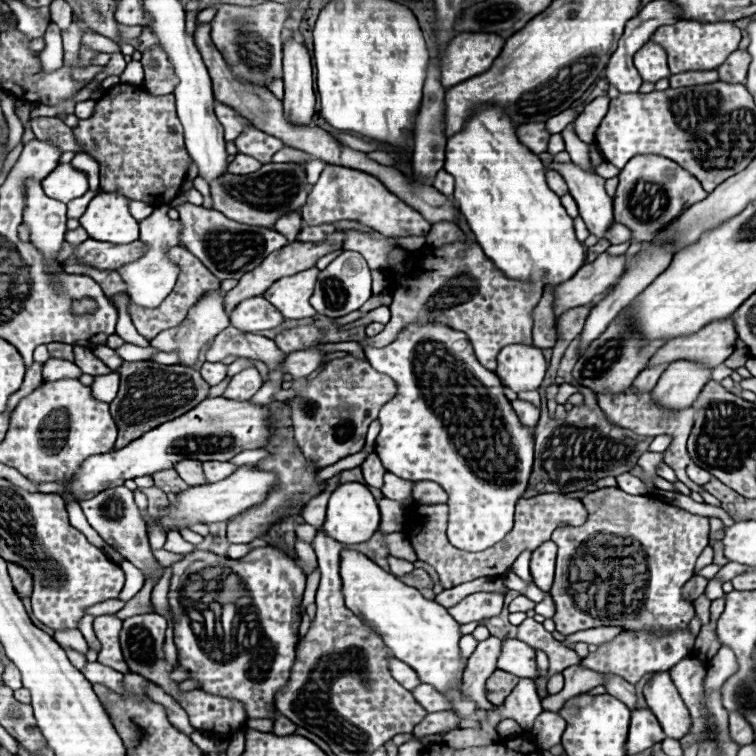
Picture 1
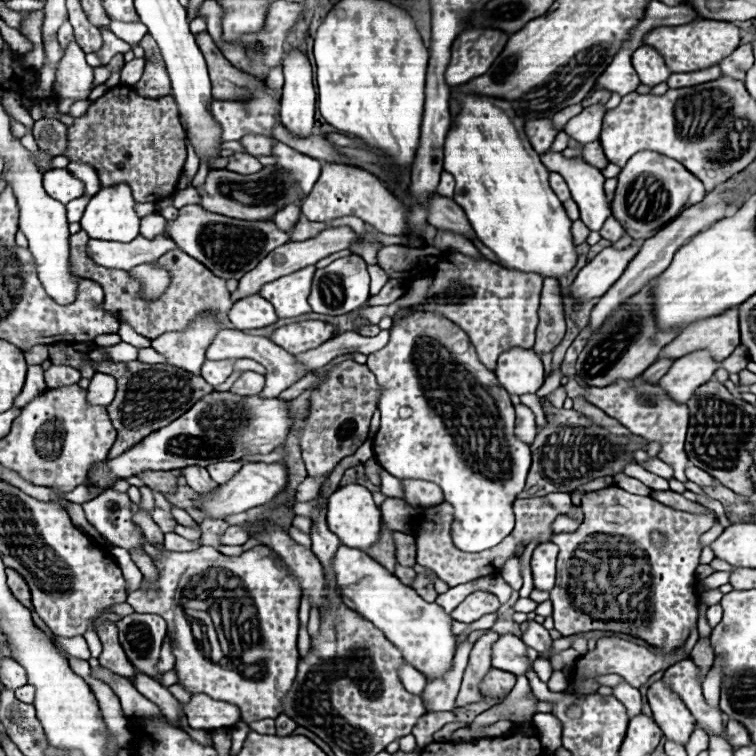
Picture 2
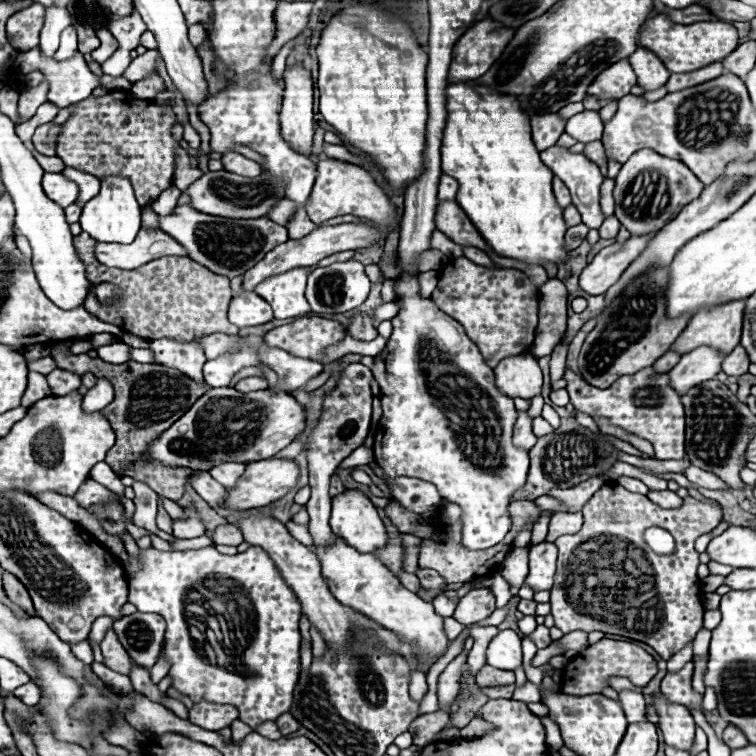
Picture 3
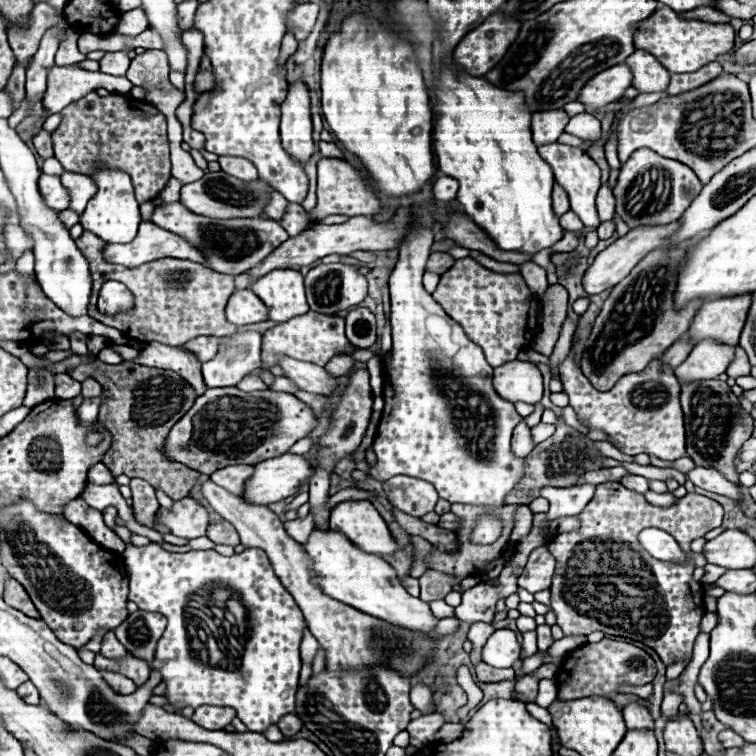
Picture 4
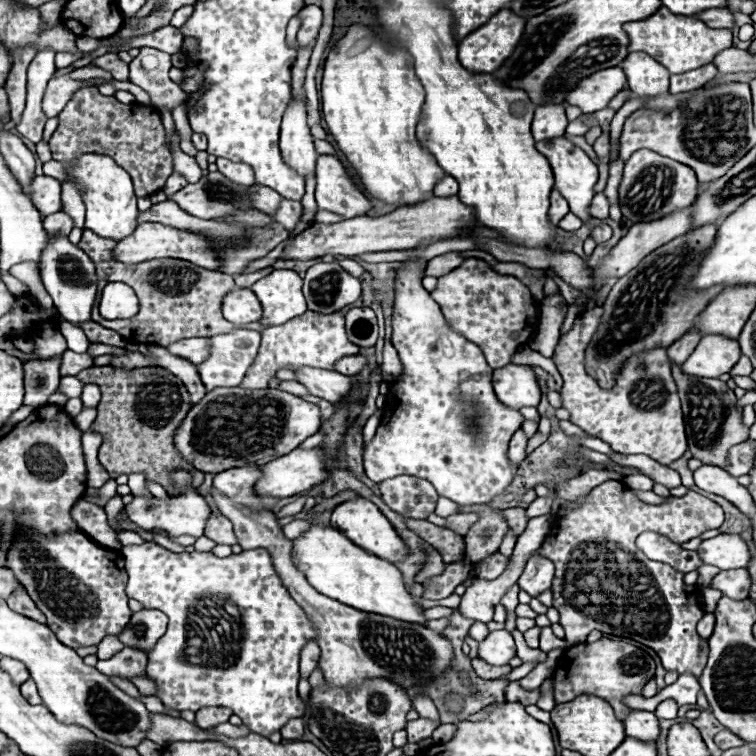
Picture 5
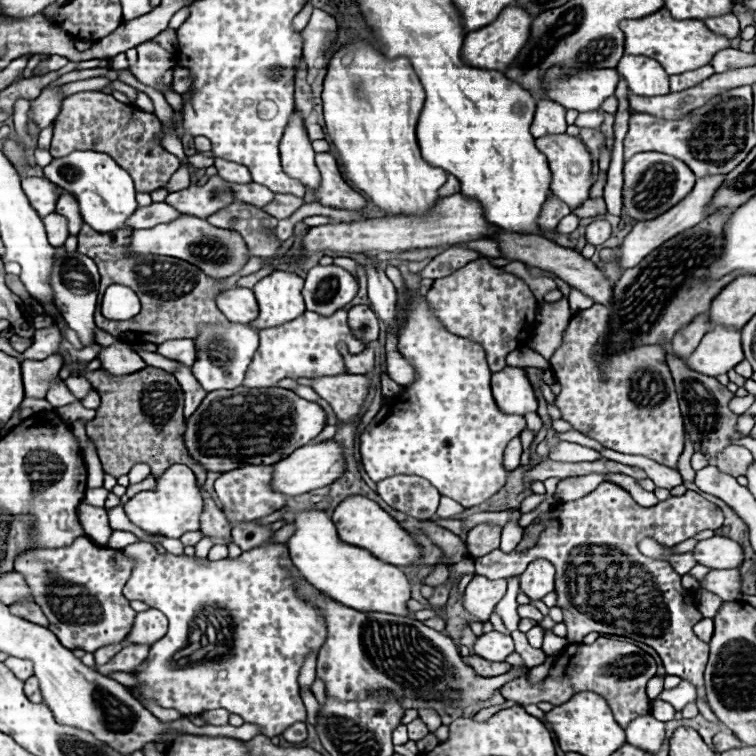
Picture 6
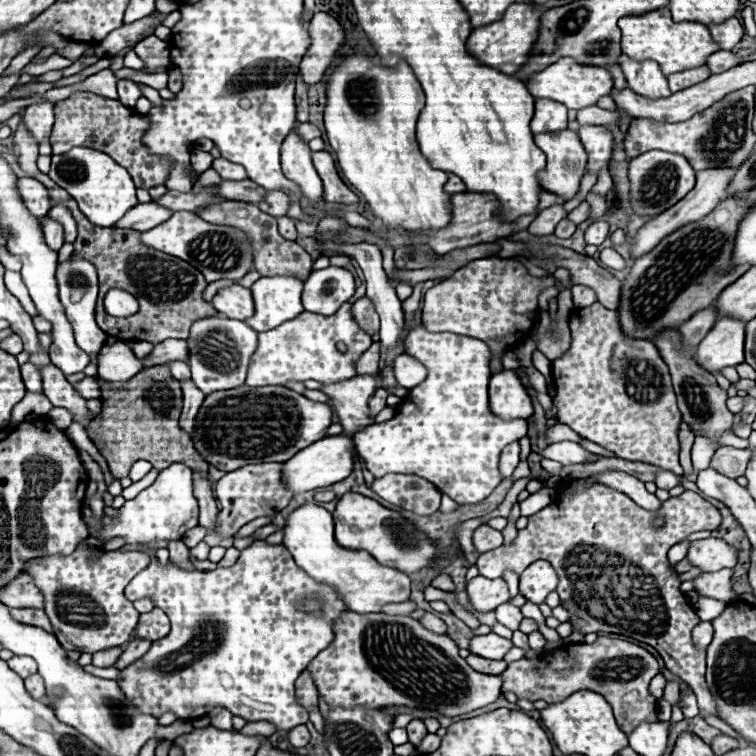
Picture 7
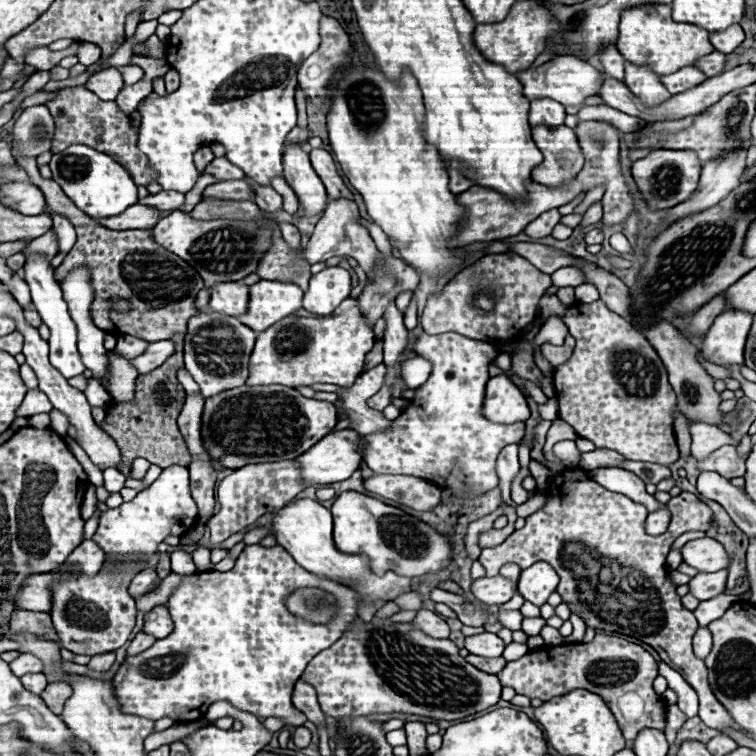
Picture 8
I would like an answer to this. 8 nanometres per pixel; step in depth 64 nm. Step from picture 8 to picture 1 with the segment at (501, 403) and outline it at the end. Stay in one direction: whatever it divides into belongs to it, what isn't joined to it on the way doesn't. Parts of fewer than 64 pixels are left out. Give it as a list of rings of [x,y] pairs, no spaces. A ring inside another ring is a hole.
[[[512,344],[498,354],[496,374],[514,392],[538,390],[546,372],[542,350],[536,346]]]

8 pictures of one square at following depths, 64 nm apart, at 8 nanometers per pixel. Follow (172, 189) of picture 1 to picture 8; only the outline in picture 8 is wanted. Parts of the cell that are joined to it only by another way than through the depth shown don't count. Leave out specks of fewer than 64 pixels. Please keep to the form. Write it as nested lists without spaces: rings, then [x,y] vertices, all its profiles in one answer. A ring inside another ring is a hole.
[[[72,86],[54,90],[54,98],[46,102],[48,110],[56,120],[56,134],[52,142],[52,152],[58,154],[70,144],[86,144],[100,152],[116,154],[132,172],[138,186],[146,186],[156,180],[156,172],[148,168],[148,158],[136,148],[138,128],[130,126],[130,118],[116,106],[116,102],[104,102],[86,86]]]

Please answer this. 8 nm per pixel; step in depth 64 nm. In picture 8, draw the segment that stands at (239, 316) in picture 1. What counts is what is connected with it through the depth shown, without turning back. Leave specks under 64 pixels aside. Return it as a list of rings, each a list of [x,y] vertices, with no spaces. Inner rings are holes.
[[[214,284],[210,292],[210,310],[224,312],[226,316],[240,316],[248,310],[248,286],[238,284]]]

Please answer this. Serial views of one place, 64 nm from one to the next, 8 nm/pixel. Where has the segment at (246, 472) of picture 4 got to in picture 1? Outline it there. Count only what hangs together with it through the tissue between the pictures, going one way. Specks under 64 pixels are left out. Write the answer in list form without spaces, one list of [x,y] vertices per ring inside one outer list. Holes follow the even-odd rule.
[[[204,462],[204,474],[210,482],[218,482],[218,480],[224,480],[226,476],[230,476],[232,472],[236,472],[236,464],[232,462]]]

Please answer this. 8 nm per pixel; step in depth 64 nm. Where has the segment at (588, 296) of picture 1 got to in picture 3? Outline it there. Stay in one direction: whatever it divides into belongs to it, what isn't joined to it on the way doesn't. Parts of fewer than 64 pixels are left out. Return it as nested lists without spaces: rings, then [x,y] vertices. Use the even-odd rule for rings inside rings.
[[[630,236],[626,242],[616,242],[600,250],[580,274],[580,288],[590,296],[604,294],[644,252],[650,240],[652,236]]]

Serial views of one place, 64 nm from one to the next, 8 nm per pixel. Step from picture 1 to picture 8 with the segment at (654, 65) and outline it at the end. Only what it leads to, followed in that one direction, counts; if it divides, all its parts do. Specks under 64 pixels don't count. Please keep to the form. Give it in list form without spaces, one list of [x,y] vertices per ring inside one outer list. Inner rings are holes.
[[[626,62],[624,84],[630,88],[634,96],[640,98],[642,104],[648,104],[648,106],[656,106],[672,98],[672,94],[660,82],[660,76],[654,74],[650,68],[642,68],[642,66],[634,66]]]

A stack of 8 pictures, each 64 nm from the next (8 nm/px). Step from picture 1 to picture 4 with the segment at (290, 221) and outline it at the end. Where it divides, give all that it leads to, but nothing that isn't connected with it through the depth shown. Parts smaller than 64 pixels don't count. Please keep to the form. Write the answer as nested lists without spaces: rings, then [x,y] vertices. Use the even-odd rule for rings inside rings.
[[[272,192],[272,196],[268,196],[268,204],[264,206],[264,216],[272,220],[280,220],[286,206],[288,206],[288,200],[284,200],[284,196],[280,196],[278,192]]]

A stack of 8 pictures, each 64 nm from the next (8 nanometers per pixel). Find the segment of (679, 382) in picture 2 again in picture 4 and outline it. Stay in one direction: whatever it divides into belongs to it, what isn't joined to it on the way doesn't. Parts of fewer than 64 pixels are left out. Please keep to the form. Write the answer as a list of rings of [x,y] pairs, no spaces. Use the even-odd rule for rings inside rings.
[[[702,340],[694,346],[684,364],[674,368],[674,374],[684,382],[718,378],[730,366],[734,358],[734,348],[736,346],[726,346],[714,340]]]

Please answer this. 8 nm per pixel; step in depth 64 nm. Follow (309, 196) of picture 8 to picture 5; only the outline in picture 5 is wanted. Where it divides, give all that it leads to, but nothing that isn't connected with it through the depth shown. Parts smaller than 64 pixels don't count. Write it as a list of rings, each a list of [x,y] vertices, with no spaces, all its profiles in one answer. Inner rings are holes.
[[[292,100],[282,118],[280,150],[284,162],[300,176],[316,174],[316,150],[310,136],[310,126],[306,124],[306,104]]]

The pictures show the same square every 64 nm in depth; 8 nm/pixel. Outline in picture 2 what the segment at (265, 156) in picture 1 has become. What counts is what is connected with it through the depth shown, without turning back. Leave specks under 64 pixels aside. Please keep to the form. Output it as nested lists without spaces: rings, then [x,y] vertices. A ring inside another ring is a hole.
[[[244,136],[242,146],[254,156],[270,156],[268,150],[272,148],[272,142],[264,136]]]

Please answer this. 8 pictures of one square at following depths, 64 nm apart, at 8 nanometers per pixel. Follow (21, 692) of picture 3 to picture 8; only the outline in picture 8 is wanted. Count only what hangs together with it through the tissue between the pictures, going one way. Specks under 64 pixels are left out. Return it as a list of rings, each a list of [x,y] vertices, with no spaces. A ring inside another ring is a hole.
[[[44,674],[20,676],[20,680],[22,680],[24,688],[28,688],[28,690],[30,690],[30,692],[34,692],[34,694],[40,694],[40,692],[46,688],[46,684],[48,684],[48,680],[46,680],[46,676],[44,676]]]

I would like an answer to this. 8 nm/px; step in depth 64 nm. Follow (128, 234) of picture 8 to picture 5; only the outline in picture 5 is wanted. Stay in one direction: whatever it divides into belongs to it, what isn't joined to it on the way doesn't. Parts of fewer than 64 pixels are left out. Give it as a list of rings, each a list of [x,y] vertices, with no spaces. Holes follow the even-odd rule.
[[[84,228],[82,240],[78,244],[96,266],[98,286],[106,286],[108,282],[124,282],[138,294],[140,312],[128,320],[106,320],[98,314],[98,298],[92,308],[92,320],[118,332],[124,338],[132,338],[140,344],[172,344],[184,338],[200,338],[214,336],[222,332],[230,332],[234,324],[224,320],[222,316],[222,298],[234,290],[234,280],[222,272],[208,272],[200,266],[188,264],[186,260],[146,260],[144,264],[120,264],[120,260],[112,258],[116,240],[100,240],[94,232]]]

